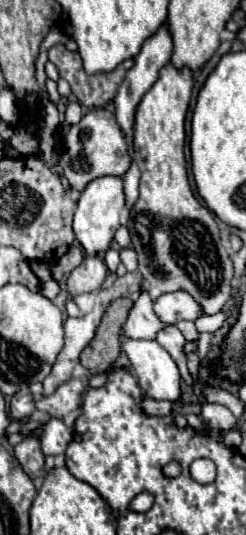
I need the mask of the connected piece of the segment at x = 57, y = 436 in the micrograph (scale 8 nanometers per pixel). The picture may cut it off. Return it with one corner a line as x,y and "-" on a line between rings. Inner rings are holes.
51,419
41,429
43,429
41,449
43,449
45,455
65,453
69,443
79,441
79,433
73,427
65,425
61,419

